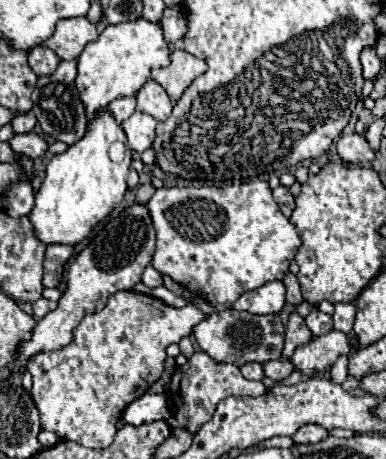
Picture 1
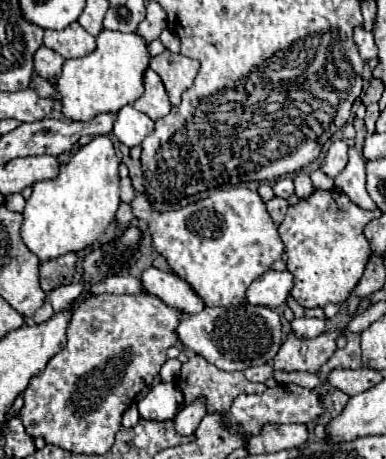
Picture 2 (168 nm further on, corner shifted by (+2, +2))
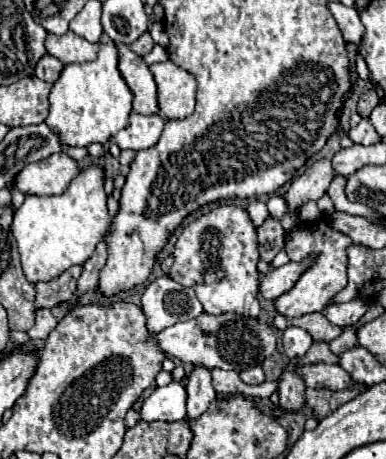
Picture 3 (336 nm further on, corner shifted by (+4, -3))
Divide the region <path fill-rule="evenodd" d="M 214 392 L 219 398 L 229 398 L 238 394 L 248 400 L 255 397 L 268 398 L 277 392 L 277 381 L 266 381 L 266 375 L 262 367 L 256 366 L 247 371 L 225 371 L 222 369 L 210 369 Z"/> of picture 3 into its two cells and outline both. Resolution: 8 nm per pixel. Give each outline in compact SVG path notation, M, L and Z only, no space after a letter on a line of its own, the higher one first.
M256 366L247 371L241 371L240 379L248 385L259 385L259 383L266 381L266 375L264 371L262 371L262 367Z
M210 369L214 392L219 398L229 398L238 394L248 400L255 397L268 398L272 393L277 392L277 381L264 381L259 385L248 385L240 379L236 371L225 371L222 369Z

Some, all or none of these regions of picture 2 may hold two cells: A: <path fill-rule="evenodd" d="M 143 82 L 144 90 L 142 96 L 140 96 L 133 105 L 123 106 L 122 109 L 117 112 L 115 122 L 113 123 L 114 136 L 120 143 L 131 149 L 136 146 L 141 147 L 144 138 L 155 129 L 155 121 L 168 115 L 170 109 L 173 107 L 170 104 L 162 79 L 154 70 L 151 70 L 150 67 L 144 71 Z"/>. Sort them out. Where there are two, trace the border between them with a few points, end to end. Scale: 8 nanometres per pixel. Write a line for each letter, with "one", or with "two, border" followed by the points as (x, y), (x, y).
A: two, border (133, 104), (143, 111), (154, 121)

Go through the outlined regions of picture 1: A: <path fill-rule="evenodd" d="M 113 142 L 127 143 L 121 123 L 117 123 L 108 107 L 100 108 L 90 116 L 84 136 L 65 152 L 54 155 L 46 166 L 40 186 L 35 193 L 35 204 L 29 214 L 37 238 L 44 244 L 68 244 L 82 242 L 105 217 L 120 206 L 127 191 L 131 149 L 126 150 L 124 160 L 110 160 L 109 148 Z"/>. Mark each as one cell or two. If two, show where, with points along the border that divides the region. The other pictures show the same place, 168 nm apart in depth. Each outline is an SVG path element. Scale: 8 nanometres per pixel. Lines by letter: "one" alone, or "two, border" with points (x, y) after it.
A: one

